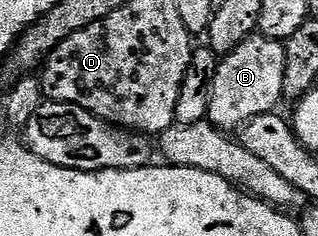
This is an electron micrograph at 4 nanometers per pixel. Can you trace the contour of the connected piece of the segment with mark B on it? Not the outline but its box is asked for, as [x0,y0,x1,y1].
[206,32,287,132]

